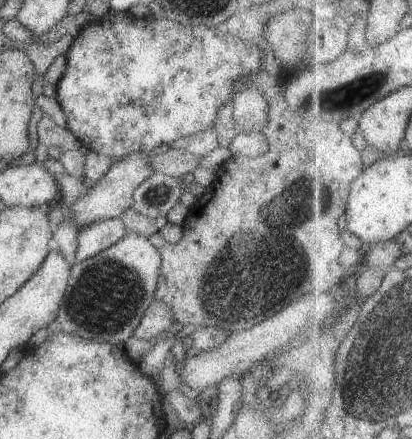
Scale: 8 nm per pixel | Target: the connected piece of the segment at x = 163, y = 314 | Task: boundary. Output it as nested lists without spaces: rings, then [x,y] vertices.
[[[153,299],[143,312],[132,335],[137,339],[149,340],[151,337],[156,338],[174,328],[173,313],[170,307]]]

